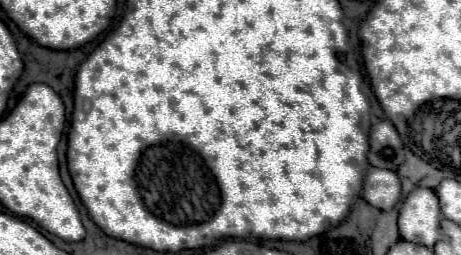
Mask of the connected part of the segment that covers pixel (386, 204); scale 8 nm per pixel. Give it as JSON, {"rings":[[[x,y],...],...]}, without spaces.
{"rings":[[[369,168],[363,182],[363,198],[379,210],[391,210],[401,198],[399,176],[387,168]]]}

